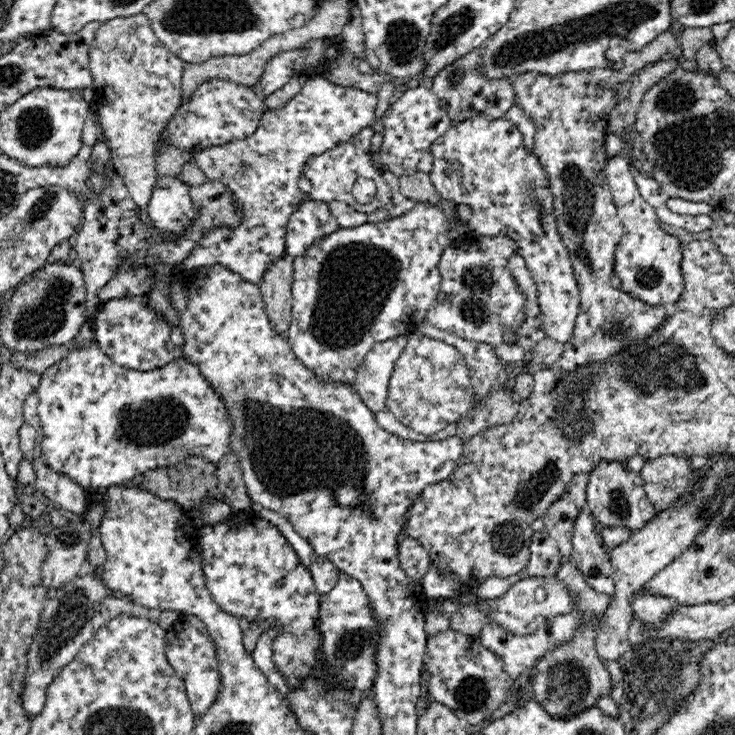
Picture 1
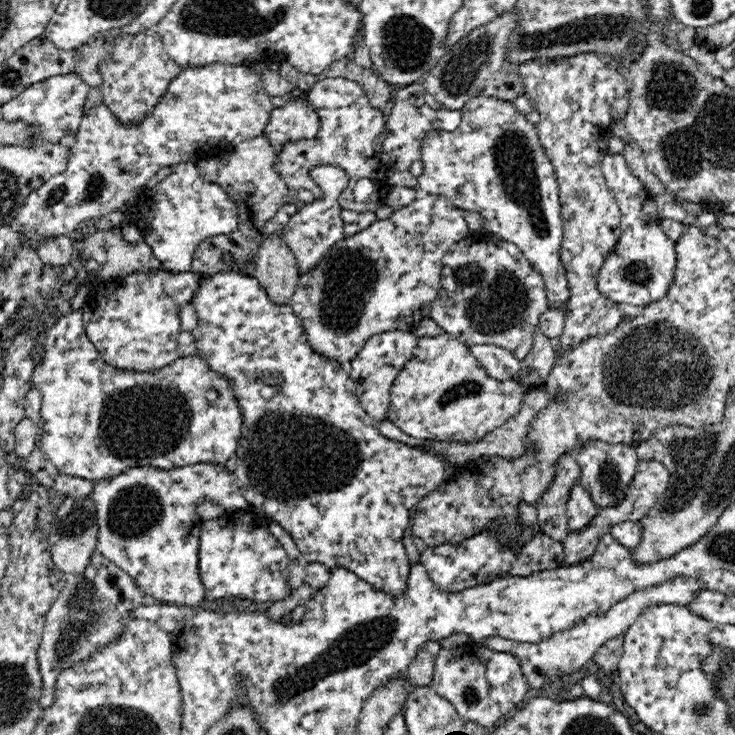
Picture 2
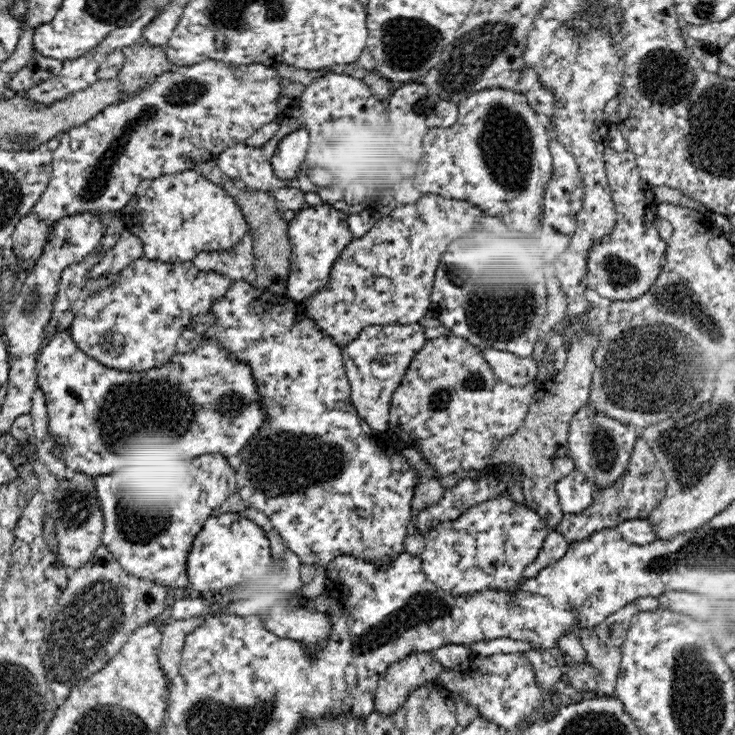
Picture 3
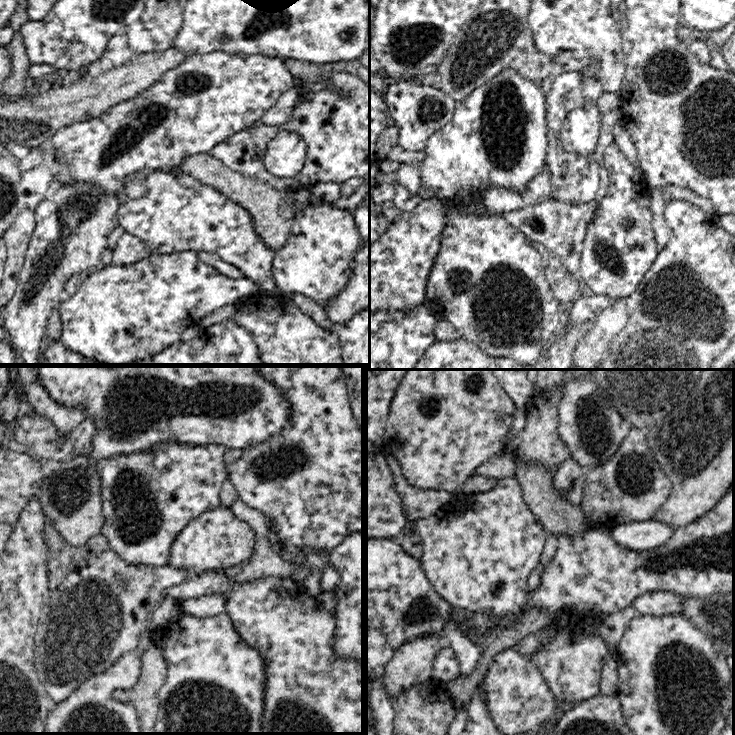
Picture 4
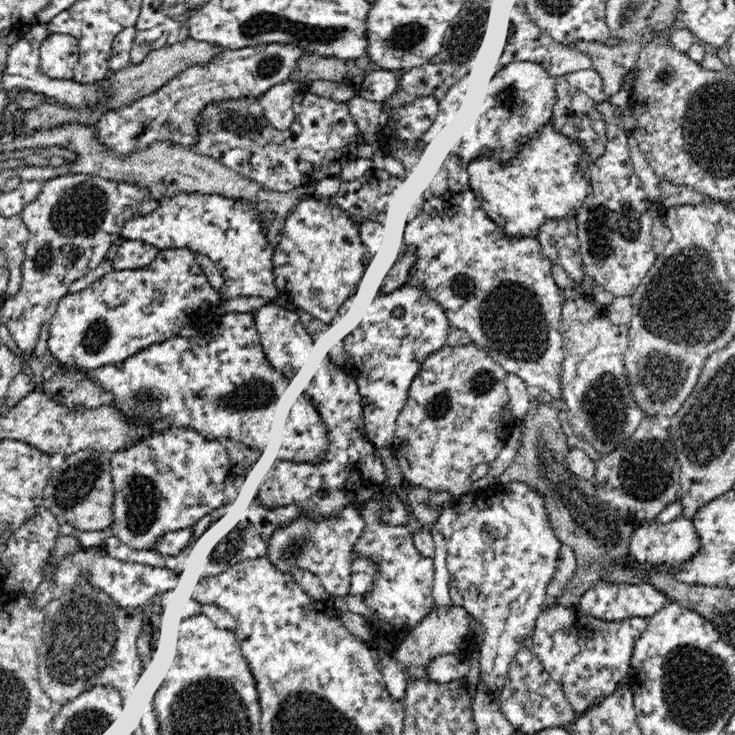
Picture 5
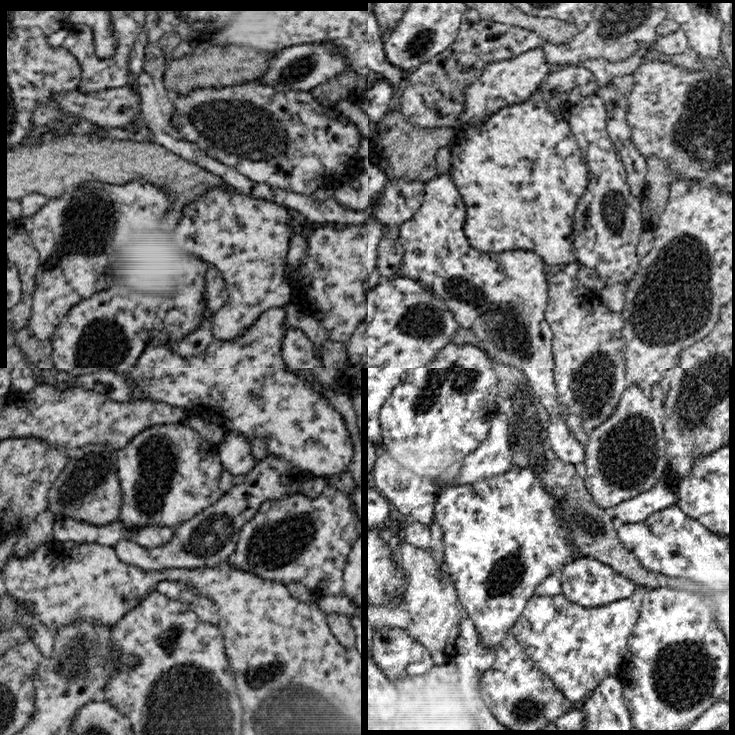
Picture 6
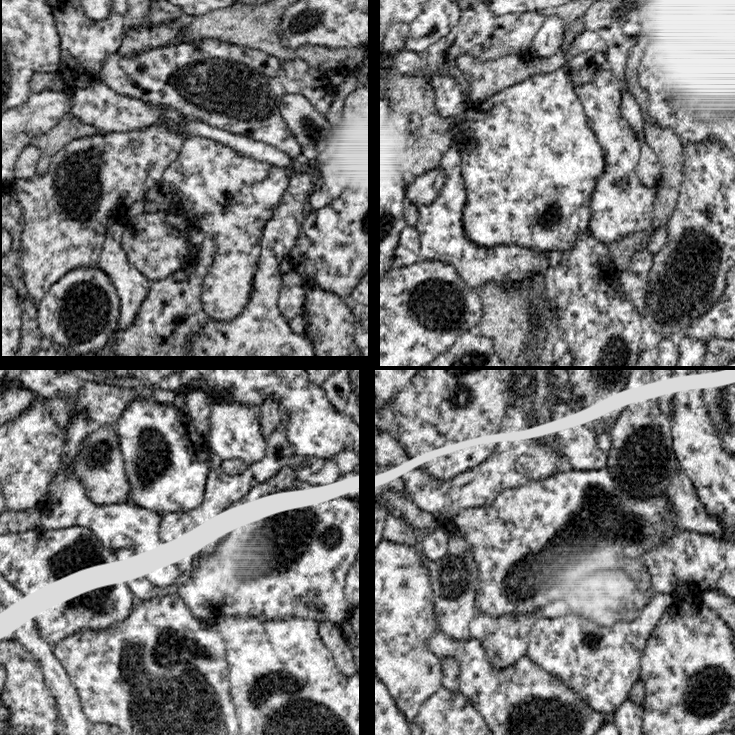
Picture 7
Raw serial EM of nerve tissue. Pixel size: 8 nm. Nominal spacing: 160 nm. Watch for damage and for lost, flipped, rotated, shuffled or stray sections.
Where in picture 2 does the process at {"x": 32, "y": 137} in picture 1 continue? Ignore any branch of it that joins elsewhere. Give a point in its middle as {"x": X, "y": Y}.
{"x": 56, "y": 106}

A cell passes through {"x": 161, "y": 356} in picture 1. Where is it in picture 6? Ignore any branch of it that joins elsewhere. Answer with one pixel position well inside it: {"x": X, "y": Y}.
{"x": 98, "y": 343}

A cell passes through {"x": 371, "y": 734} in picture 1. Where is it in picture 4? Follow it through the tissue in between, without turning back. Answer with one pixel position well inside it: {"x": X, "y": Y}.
{"x": 413, "y": 664}

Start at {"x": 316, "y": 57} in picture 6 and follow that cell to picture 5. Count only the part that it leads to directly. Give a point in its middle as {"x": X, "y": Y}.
{"x": 172, "y": 112}

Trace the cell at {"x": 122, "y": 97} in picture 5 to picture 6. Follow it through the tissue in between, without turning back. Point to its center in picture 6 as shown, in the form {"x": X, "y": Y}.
{"x": 212, "y": 66}

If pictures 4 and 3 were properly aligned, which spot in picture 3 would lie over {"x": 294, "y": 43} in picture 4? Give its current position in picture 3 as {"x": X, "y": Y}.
{"x": 294, "y": 48}

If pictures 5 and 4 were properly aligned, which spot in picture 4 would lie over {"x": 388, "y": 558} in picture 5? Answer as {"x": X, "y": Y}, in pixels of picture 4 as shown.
{"x": 379, "y": 558}

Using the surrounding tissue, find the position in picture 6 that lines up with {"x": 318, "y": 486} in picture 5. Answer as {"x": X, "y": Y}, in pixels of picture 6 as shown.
{"x": 307, "y": 484}

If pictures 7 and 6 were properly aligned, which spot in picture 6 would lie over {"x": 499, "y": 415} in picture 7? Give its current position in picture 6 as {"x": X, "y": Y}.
{"x": 487, "y": 410}

